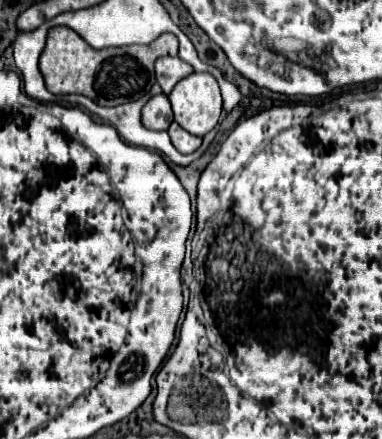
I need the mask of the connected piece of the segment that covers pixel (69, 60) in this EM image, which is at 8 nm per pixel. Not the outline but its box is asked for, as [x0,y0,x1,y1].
[40,27,178,105]

